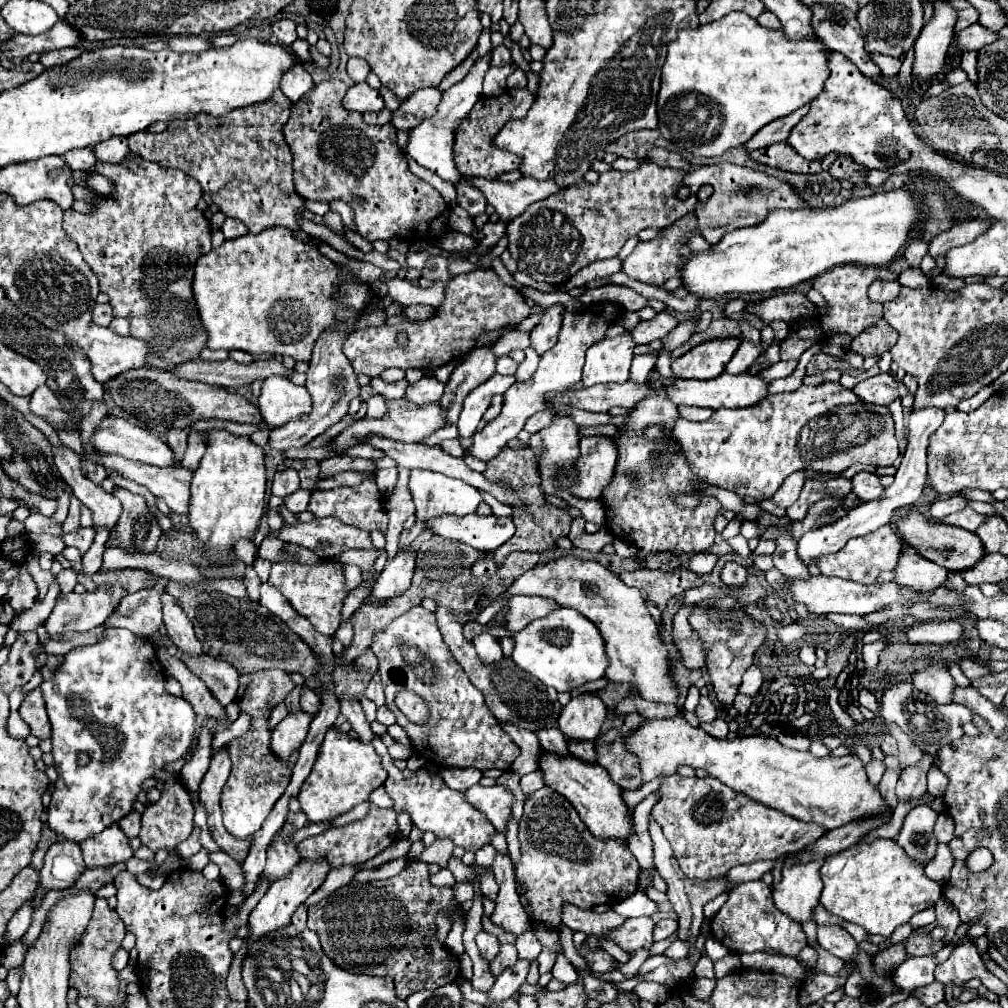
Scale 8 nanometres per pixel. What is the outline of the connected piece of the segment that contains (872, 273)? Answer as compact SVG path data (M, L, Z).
M841 265L835 267L827 273L817 276L813 281L813 287L825 297L827 309L823 311L823 317L819 317L819 327L823 331L823 335L833 337L837 333L847 333L851 337L857 337L863 329L871 327L873 323L877 323L879 319L883 319L883 307L879 303L873 303L867 297L867 289L875 279L897 279L897 273L893 273L887 267L861 267L861 265Z

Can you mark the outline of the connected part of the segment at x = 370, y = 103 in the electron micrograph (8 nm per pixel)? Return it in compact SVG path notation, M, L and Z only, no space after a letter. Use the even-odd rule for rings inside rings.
M355 83L347 89L343 97L343 107L349 111L381 111L383 109L383 97L379 91L371 89L367 83Z

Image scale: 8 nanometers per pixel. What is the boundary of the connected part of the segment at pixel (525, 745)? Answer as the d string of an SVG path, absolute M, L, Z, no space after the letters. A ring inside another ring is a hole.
M505 725L503 729L509 733L509 737L521 749L521 755L513 761L511 771L515 771L517 775L525 775L525 773L535 771L539 765L539 759L541 759L541 745L539 745L537 735L533 731L525 731L525 729L519 729L513 725Z

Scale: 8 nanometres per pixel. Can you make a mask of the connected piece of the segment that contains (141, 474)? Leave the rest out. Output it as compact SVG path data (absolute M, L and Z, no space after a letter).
M95 451L97 461L107 469L115 471L121 477L145 485L155 497L163 499L173 513L187 515L189 509L189 469L183 467L153 467L137 463L131 459L121 459L121 455L105 455Z

